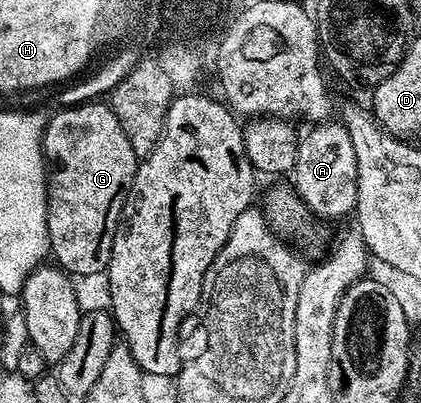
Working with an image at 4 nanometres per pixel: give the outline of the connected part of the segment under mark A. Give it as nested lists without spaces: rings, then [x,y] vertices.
[[[316,122],[311,125],[308,133],[299,137],[297,160],[294,169],[294,187],[304,199],[308,209],[321,221],[336,220],[353,211],[358,198],[358,158],[355,157],[354,142],[350,140],[348,128],[342,122]]]

